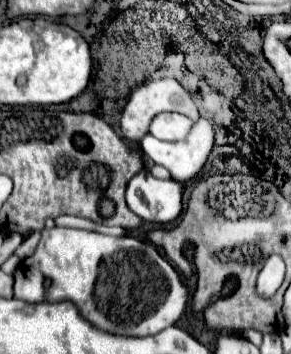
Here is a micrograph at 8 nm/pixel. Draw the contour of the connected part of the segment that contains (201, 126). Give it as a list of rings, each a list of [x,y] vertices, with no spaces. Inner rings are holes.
[[[199,119],[183,141],[159,141],[153,135],[145,135],[141,141],[141,149],[149,155],[157,165],[169,169],[175,181],[193,179],[205,165],[211,149],[213,149],[213,127],[207,119]]]

